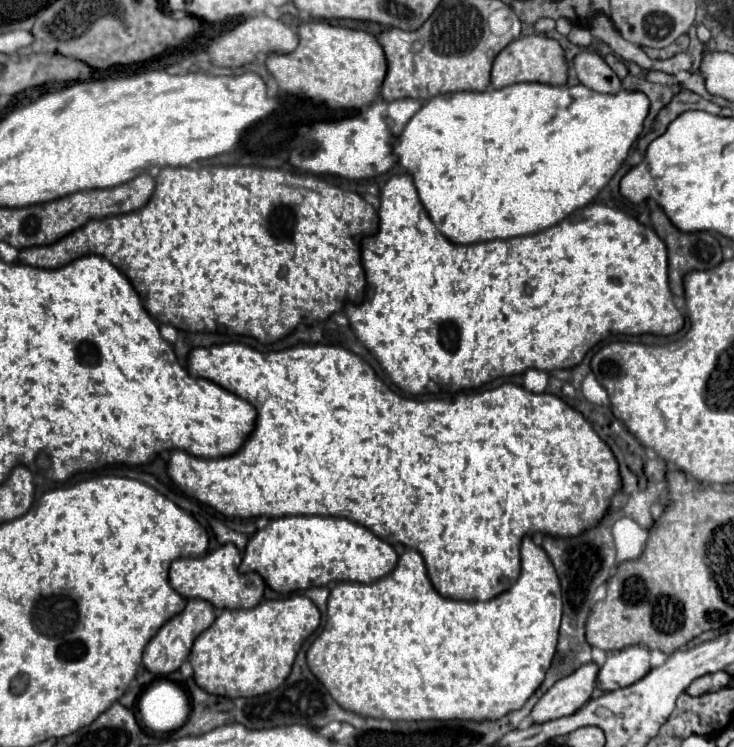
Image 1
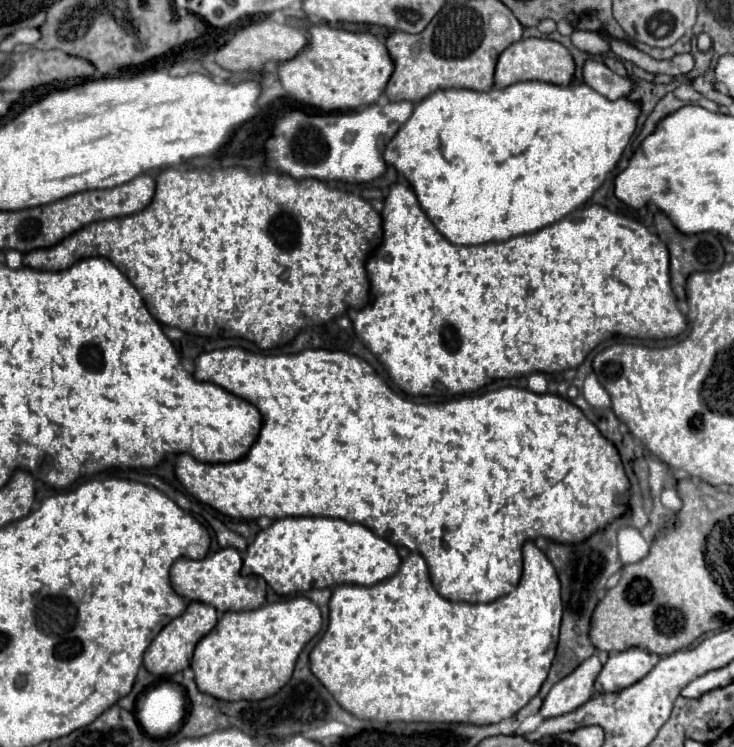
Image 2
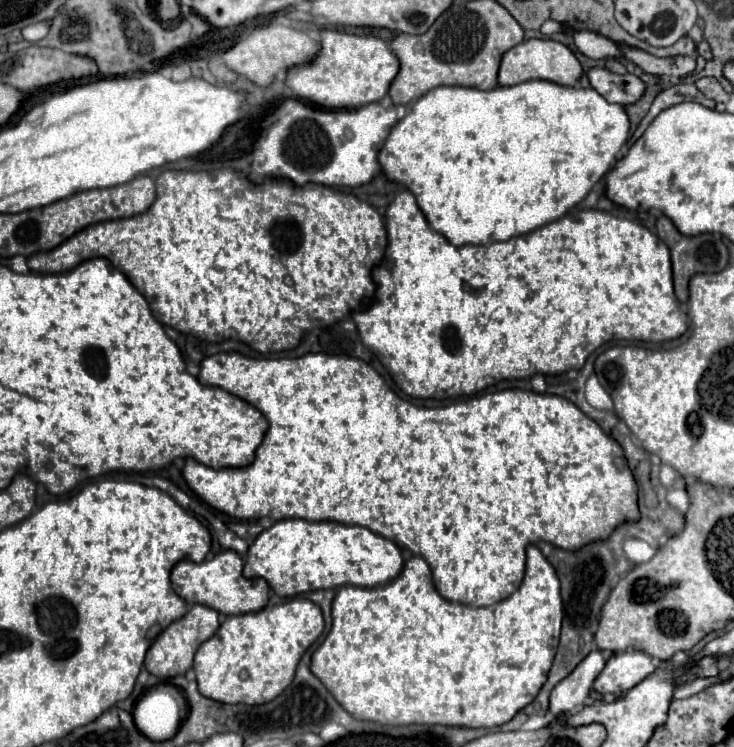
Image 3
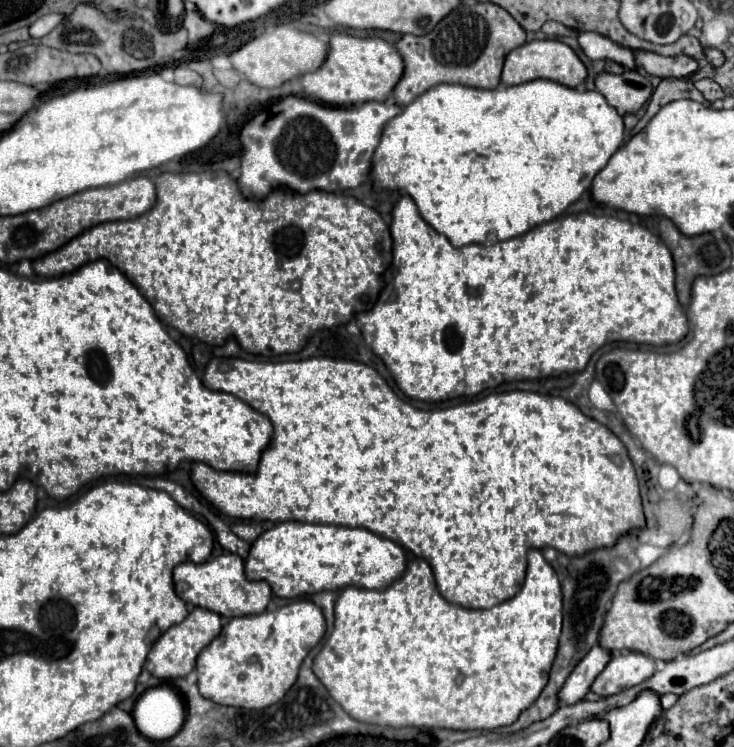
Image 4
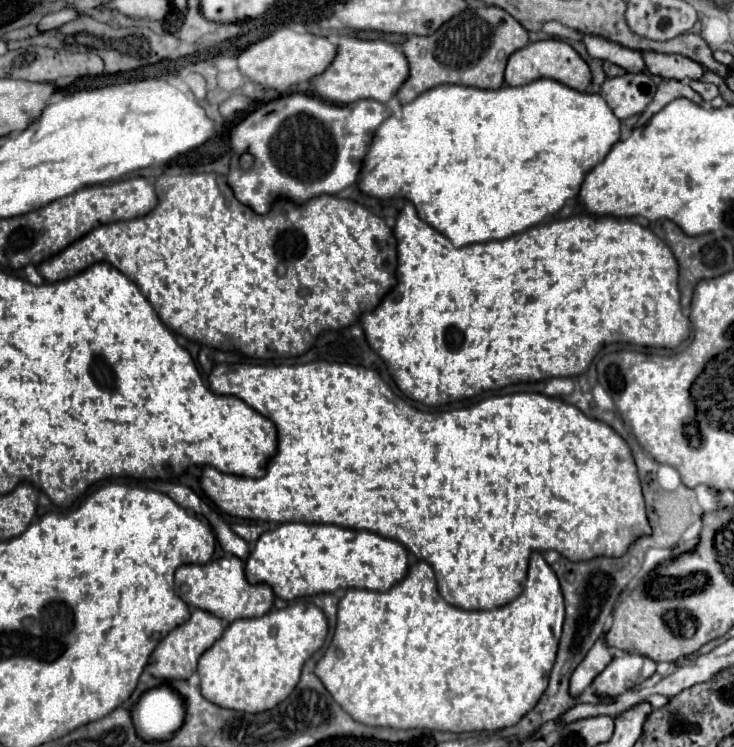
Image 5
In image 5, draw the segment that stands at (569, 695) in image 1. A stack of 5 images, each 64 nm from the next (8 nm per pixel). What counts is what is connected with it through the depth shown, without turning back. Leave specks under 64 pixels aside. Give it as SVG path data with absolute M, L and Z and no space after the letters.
M600 636L596 640L596 644L592 646L592 650L582 660L582 664L574 670L574 674L570 678L570 694L572 696L582 694L590 686L590 682L610 664L612 658L614 658L612 650L604 644L604 636Z

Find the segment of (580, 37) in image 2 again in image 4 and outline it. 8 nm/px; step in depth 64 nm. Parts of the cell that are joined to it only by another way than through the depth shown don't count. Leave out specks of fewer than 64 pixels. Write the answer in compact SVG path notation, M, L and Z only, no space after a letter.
M580 32L578 36L578 44L582 46L584 54L590 60L612 60L616 64L622 64L628 70L636 70L636 58L634 52L630 48L624 48L612 40L608 40L606 36L600 36L596 32Z

